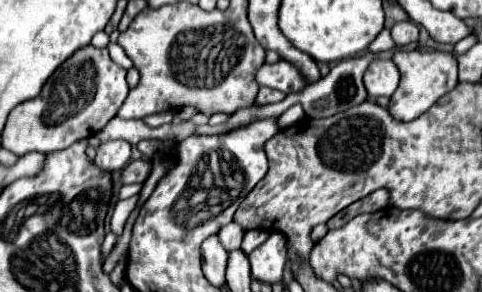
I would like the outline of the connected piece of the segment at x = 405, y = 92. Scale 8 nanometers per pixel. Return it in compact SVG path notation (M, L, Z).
M396 50L392 54L394 64L400 70L400 84L390 96L388 112L400 122L410 122L424 114L442 94L450 92L458 84L458 62L448 52L420 52L420 50Z

